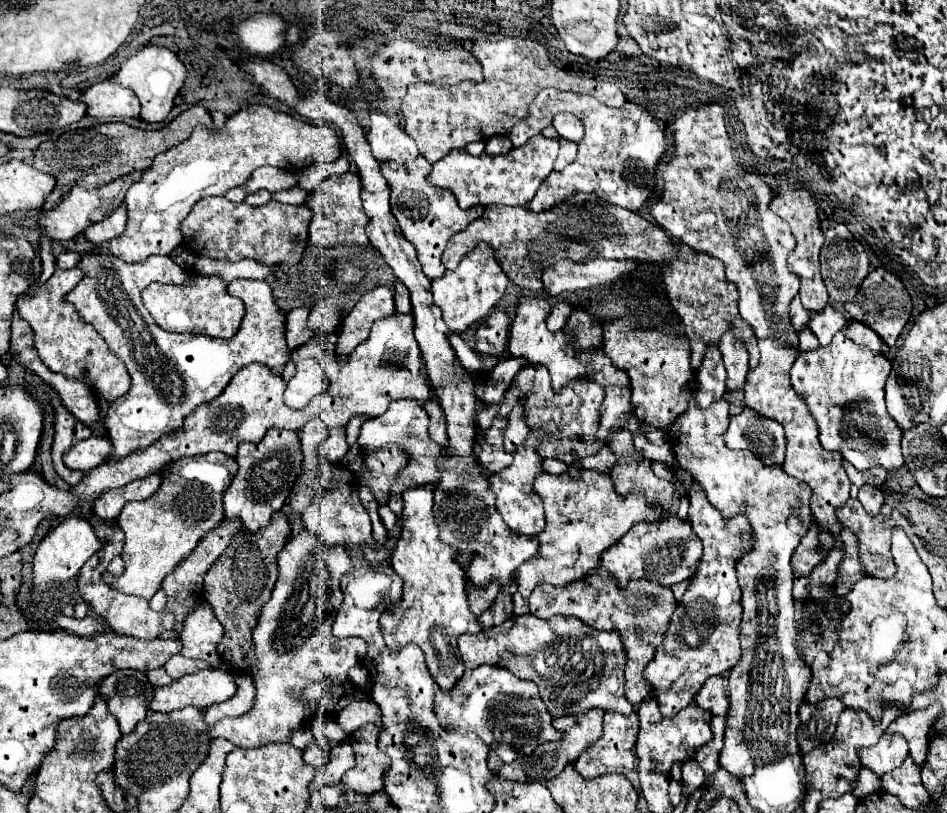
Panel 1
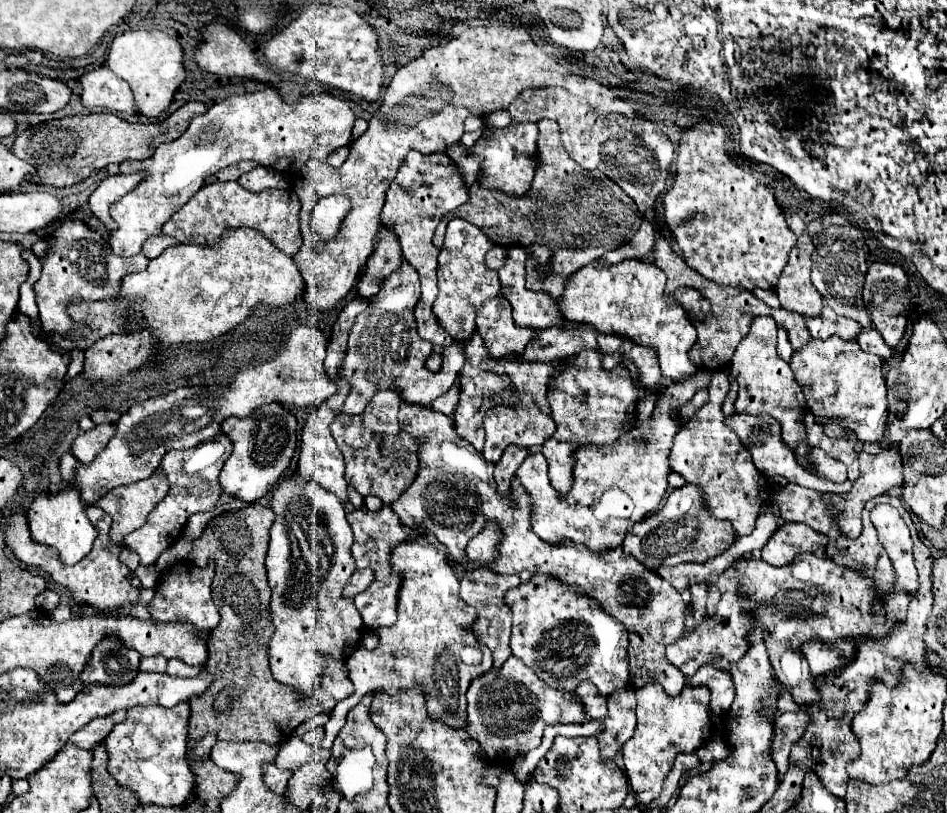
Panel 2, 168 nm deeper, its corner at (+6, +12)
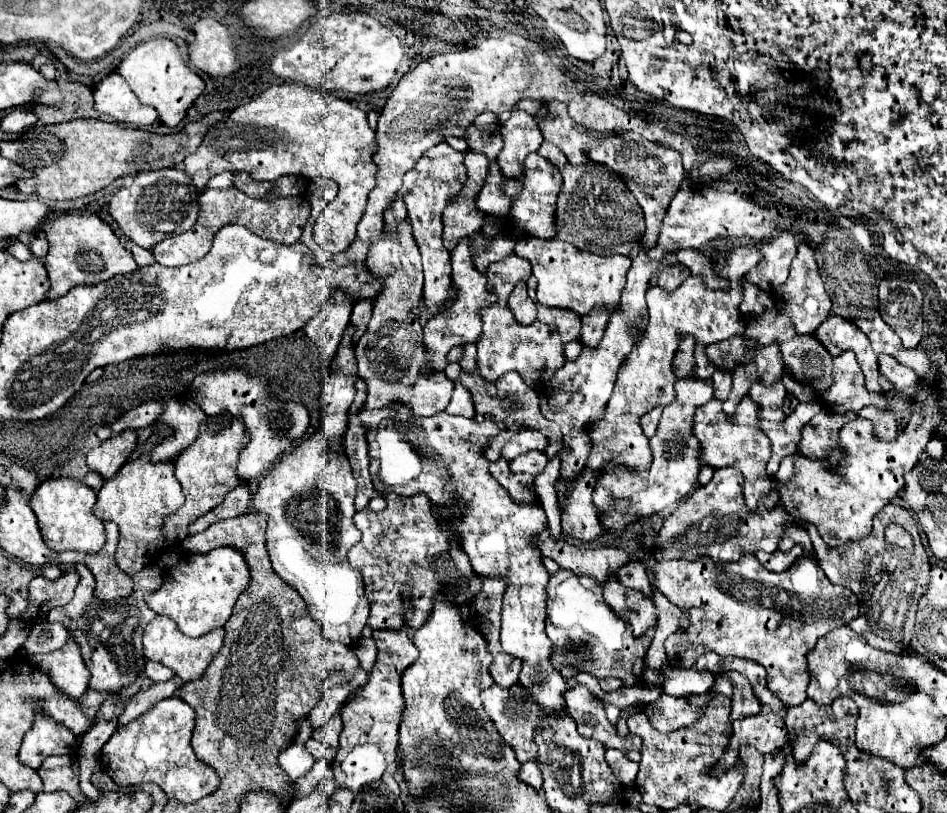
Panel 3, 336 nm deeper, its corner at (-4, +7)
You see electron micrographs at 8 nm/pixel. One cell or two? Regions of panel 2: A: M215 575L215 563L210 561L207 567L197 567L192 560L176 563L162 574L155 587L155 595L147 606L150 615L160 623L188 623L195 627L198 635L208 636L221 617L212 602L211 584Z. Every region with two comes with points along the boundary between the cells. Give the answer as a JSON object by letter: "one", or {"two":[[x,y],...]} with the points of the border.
{"A":"one"}

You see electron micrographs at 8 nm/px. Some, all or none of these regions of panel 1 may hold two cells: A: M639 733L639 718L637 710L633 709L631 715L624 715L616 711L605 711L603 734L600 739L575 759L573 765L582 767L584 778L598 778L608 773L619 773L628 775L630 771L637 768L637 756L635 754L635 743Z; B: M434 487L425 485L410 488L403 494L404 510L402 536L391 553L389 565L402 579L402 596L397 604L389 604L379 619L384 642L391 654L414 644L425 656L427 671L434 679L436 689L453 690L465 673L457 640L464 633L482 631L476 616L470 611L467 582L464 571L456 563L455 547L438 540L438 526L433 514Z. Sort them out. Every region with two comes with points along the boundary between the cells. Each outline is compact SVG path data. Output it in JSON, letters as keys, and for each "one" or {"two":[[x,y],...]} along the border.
{"A":"one","B":"one"}

